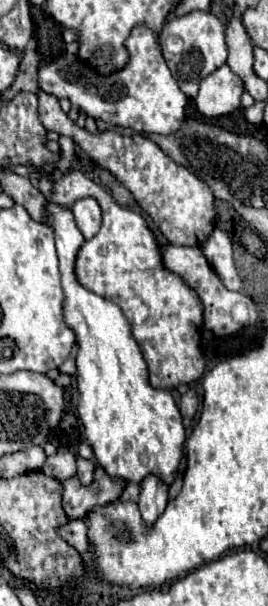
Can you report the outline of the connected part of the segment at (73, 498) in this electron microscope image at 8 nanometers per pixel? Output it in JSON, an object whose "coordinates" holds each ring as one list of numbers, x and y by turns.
{"coordinates":[[96,468,96,480,92,486,82,486,78,478,70,478,62,482,64,494,62,504,70,518,84,520,88,512,96,506,106,506,118,498,124,484,112,480,108,474,104,474,102,468]]}

